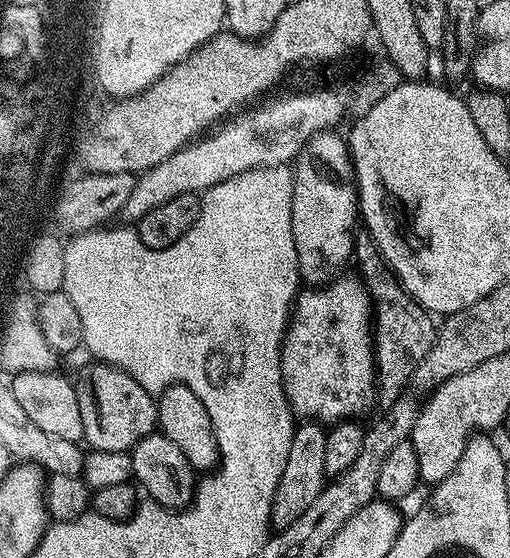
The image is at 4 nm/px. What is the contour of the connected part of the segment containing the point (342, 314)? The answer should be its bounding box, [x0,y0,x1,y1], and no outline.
[281,280,377,423]

